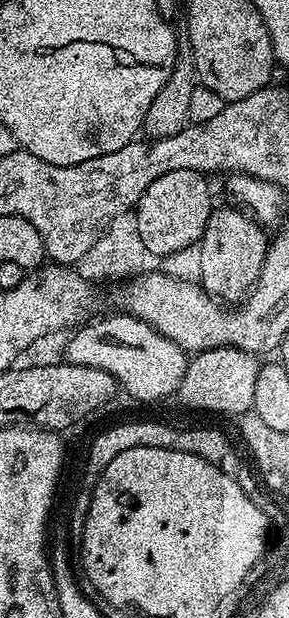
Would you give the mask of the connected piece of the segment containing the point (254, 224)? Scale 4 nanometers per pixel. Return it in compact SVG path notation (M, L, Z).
M240 207L214 208L205 234L199 242L202 251L202 289L222 303L241 303L257 284L265 256L271 244L270 234L256 217Z

